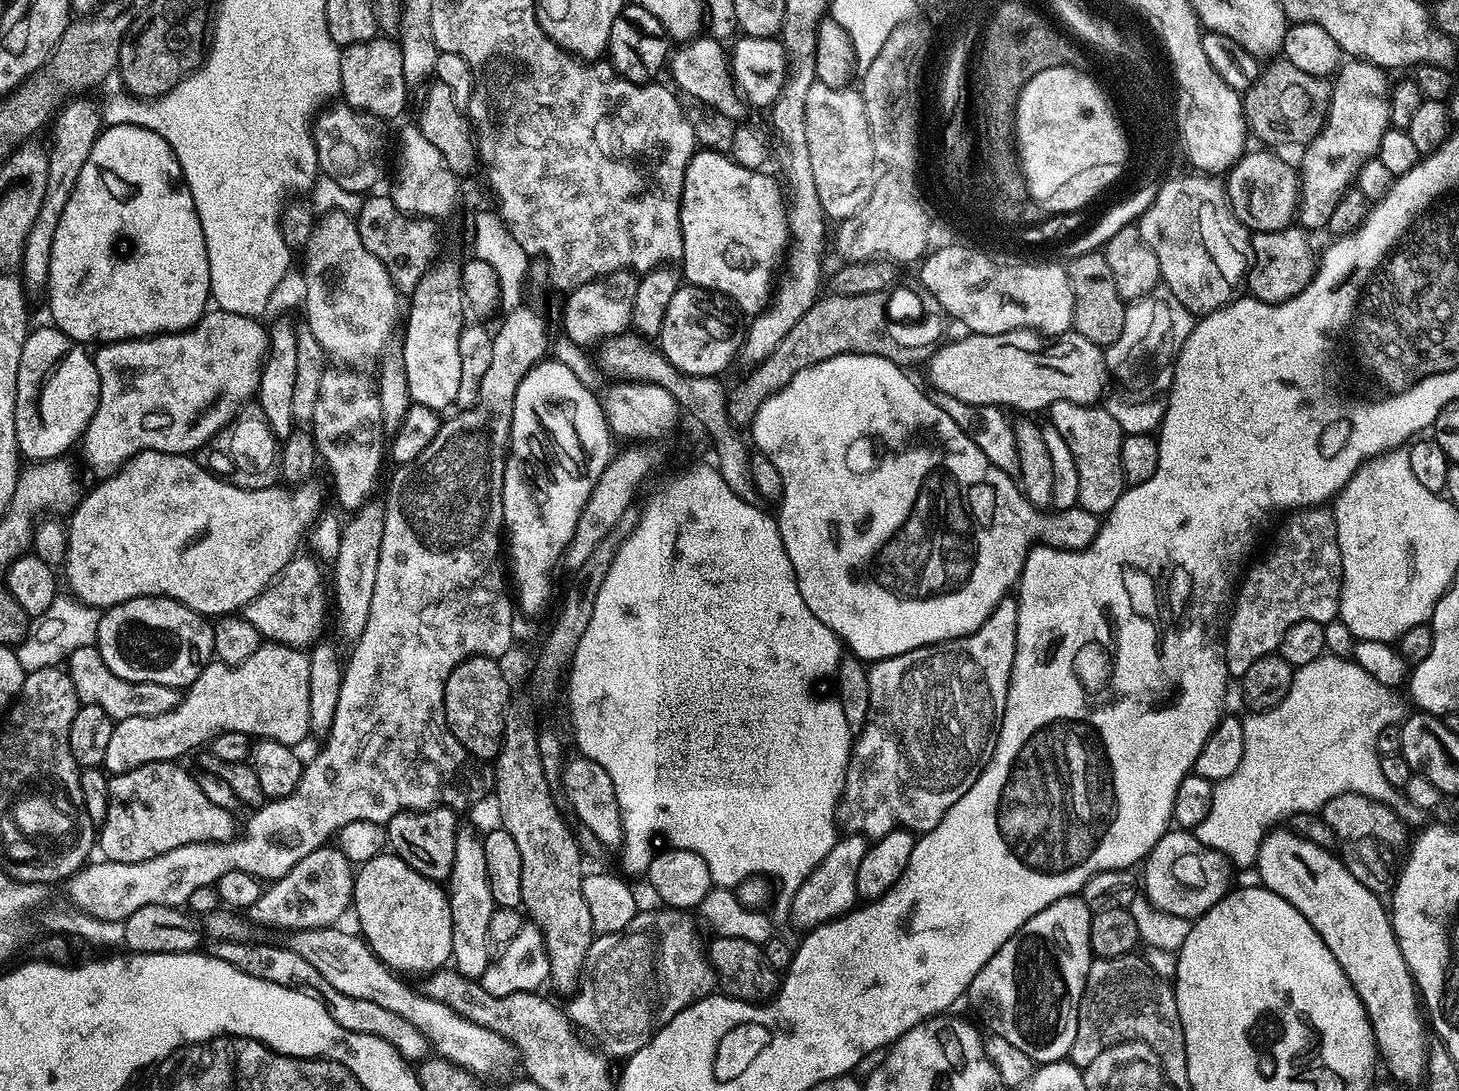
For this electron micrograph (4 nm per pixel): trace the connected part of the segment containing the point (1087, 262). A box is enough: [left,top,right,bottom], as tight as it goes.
[1066,251,1126,346]

